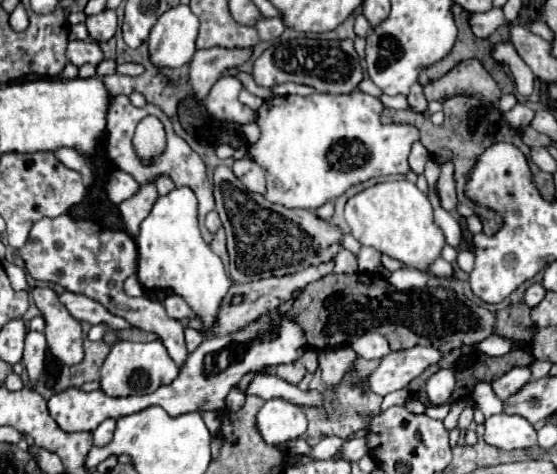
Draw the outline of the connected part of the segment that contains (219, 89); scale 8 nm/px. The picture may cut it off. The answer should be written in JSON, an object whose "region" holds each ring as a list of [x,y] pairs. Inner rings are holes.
{"region":[[[223,76],[215,82],[209,96],[205,98],[207,112],[217,120],[233,120],[241,124],[251,124],[257,120],[257,114],[239,102],[241,82],[235,76]]]}

